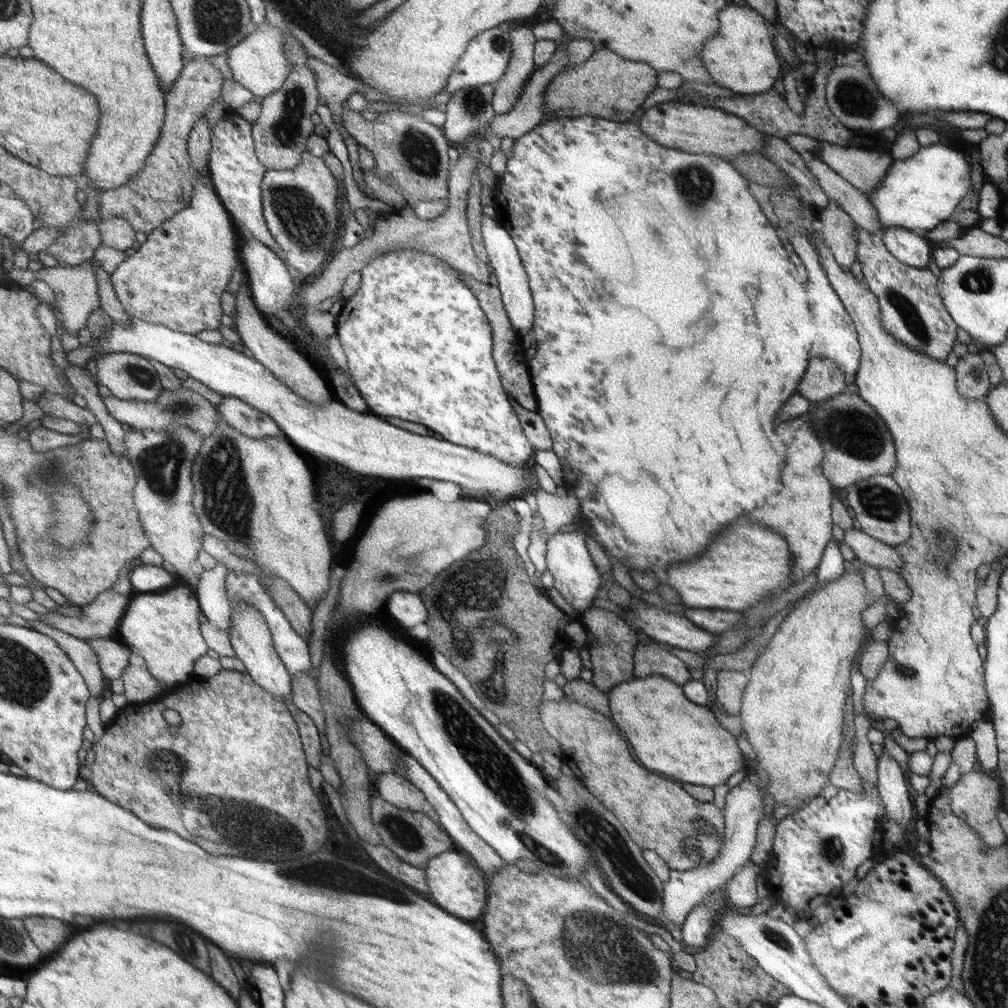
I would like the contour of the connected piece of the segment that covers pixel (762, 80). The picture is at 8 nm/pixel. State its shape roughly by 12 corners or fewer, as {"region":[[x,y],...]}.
{"region":[[720,12],[705,42],[714,84],[736,94],[770,91],[782,64],[761,15]]}

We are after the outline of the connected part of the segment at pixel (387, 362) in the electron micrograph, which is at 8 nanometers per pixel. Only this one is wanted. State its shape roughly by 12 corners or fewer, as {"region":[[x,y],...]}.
{"region":[[380,253],[336,317],[370,413],[532,456],[479,299]]}

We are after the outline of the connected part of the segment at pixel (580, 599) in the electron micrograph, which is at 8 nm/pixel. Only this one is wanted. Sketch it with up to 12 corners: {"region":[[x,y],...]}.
{"region":[[579,532],[547,537],[553,587],[578,619],[594,607],[598,568]]}

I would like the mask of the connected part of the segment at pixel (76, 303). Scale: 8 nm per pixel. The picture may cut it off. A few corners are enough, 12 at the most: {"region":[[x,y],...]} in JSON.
{"region":[[93,261],[78,266],[14,267],[25,287],[46,281],[66,329],[80,336],[104,308]]}

